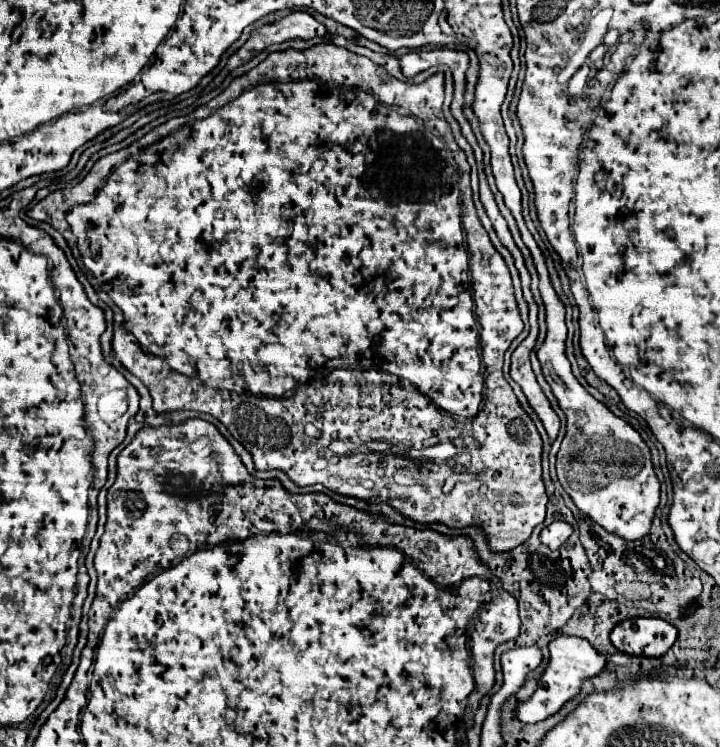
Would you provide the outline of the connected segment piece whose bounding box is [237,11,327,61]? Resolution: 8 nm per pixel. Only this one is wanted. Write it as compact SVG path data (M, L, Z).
M293 11L283 19L277 19L269 25L263 25L251 33L247 43L237 51L237 57L241 61L249 61L257 53L261 53L265 47L273 43L283 43L291 39L313 39L313 37L323 37L327 35L327 29L315 21L309 13L303 11Z

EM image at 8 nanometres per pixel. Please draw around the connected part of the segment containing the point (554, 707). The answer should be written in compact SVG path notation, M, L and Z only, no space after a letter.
M559 635L549 643L549 665L545 667L537 691L523 703L517 705L515 709L515 717L521 723L539 723L543 719L547 719L549 715L557 713L565 701L569 701L571 697L575 697L579 693L579 687L585 679L597 675L603 671L605 667L605 657L601 653L597 653L587 639L583 637L575 637L575 635Z

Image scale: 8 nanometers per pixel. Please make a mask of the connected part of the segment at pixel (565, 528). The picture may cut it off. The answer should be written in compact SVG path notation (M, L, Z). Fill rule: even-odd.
M555 521L555 523L551 523L549 527L545 527L543 531L541 531L541 541L549 547L549 549L559 549L567 539L569 539L569 535L573 533L573 529L571 529L571 525L567 525L565 521Z

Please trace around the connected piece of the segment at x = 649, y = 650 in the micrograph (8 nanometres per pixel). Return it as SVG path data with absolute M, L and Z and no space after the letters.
M635 617L615 625L611 643L627 655L661 657L677 639L677 629L659 617Z

